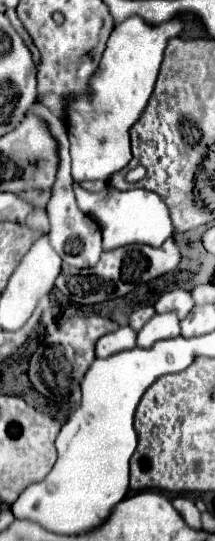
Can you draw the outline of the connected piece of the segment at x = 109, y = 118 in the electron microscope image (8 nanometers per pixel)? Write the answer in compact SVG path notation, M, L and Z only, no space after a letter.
M130 16L114 28L98 64L98 70L88 82L88 96L72 100L72 108L68 108L66 124L74 180L108 182L114 172L122 170L132 160L130 128L138 122L148 104L168 40L178 36L180 30L182 22L176 18L160 26L152 26L146 24L140 16Z

